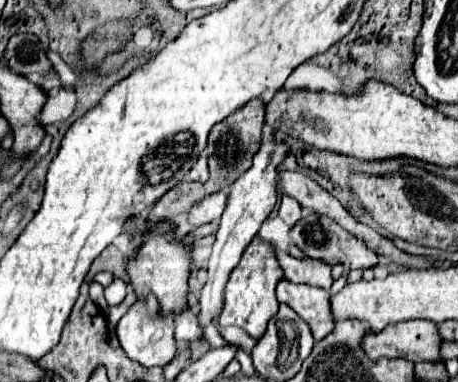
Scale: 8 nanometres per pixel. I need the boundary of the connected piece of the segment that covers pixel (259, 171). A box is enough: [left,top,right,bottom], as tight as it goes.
[199,133,289,325]

